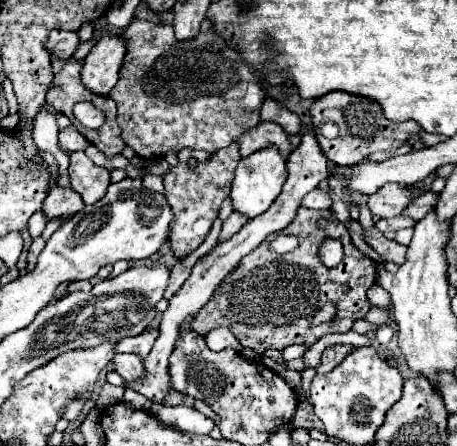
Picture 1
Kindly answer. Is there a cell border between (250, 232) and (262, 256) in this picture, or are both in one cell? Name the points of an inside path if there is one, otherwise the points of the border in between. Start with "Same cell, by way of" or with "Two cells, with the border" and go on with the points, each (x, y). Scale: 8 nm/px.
Two cells, with the border (217, 287), (240, 263), (240, 260), (243, 260), (252, 250), (261, 245), (270, 234), (278, 233), (287, 228), (294, 221), (299, 207)

